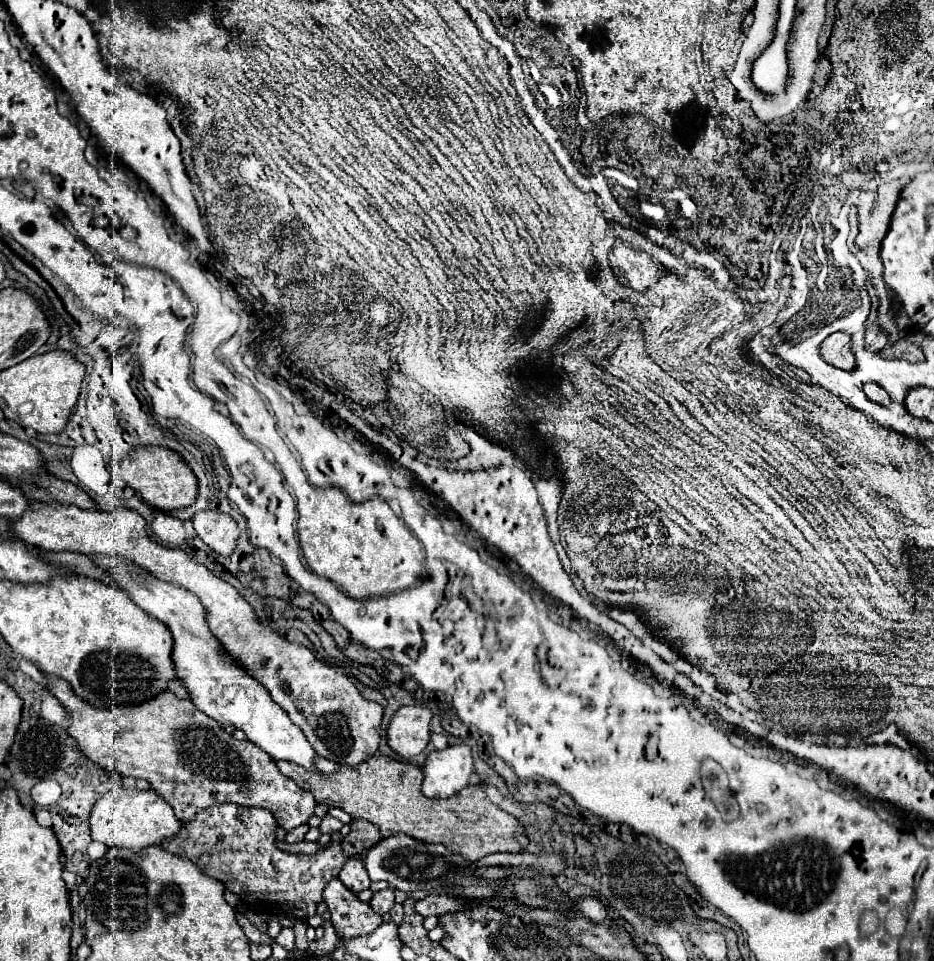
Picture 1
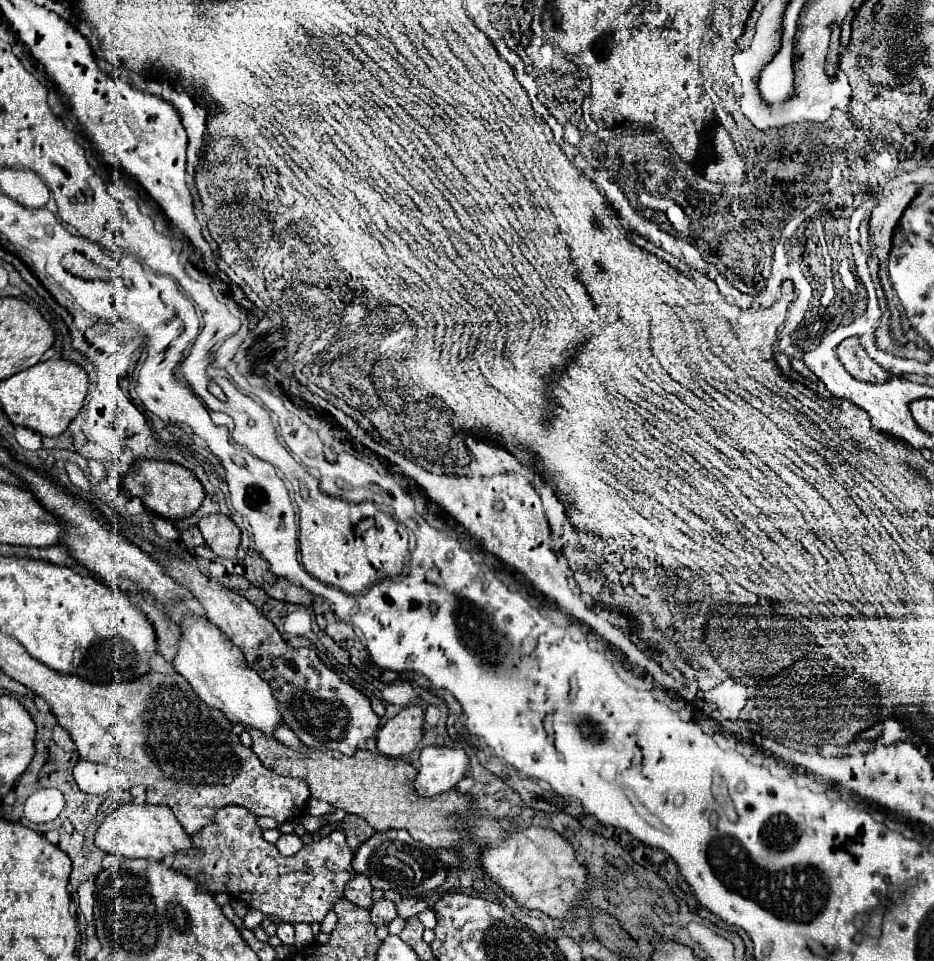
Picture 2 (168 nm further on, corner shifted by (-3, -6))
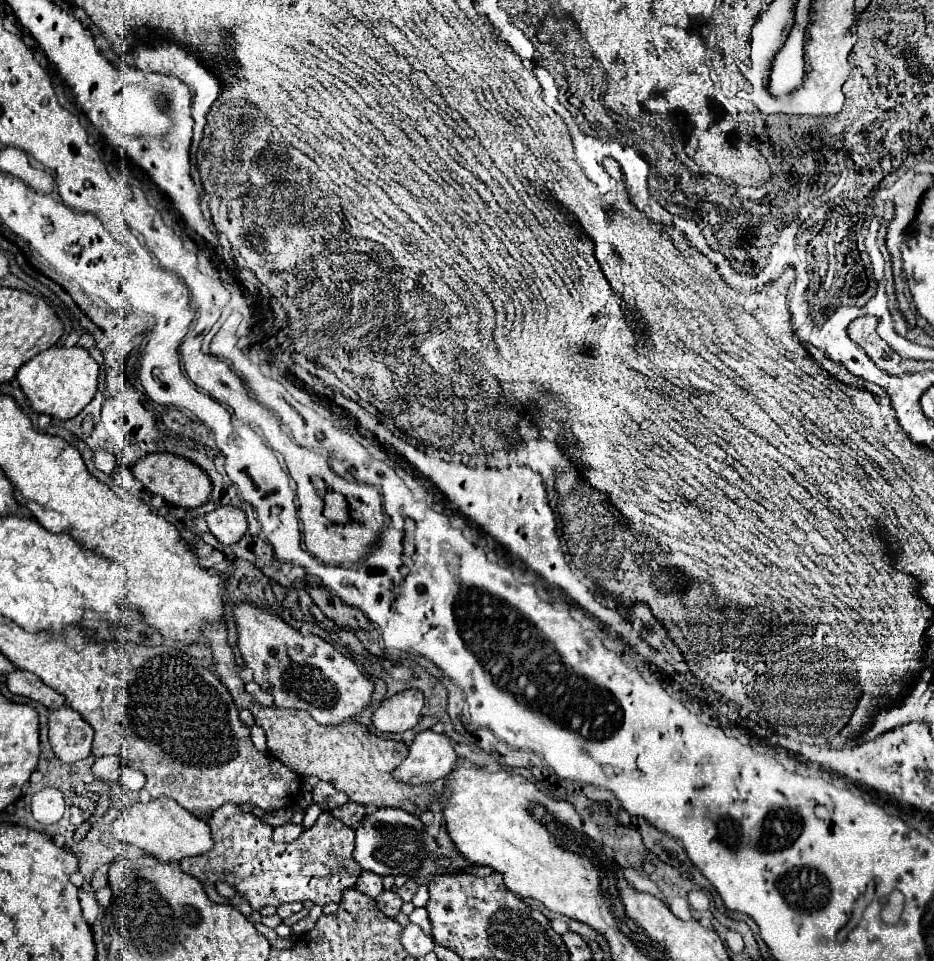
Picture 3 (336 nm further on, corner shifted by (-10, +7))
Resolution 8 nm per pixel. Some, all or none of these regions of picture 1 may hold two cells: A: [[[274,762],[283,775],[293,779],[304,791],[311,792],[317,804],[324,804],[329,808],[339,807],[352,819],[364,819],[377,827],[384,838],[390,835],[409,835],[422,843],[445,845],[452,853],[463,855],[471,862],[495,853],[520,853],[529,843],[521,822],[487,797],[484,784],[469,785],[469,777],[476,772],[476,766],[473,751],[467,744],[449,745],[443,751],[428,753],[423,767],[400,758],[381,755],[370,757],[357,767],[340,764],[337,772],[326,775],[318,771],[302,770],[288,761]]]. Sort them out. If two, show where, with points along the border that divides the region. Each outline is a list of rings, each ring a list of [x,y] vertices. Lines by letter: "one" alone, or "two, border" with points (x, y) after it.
A: two, border (422, 767), (423, 780), (421, 789), (430, 797), (447, 798), (465, 785), (468, 785)

